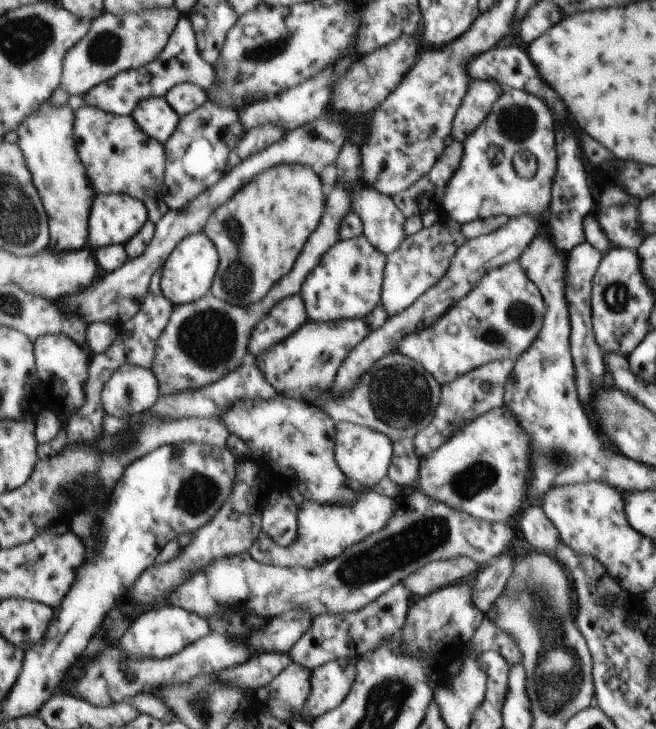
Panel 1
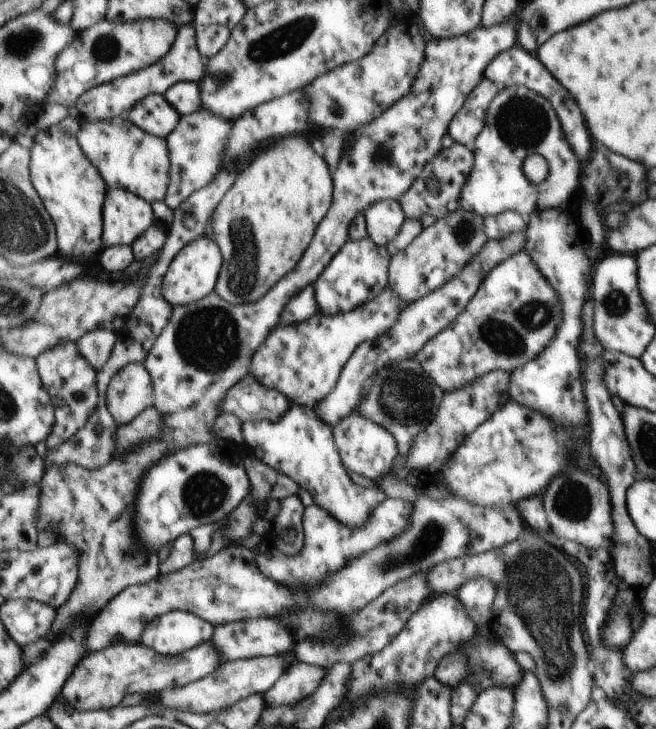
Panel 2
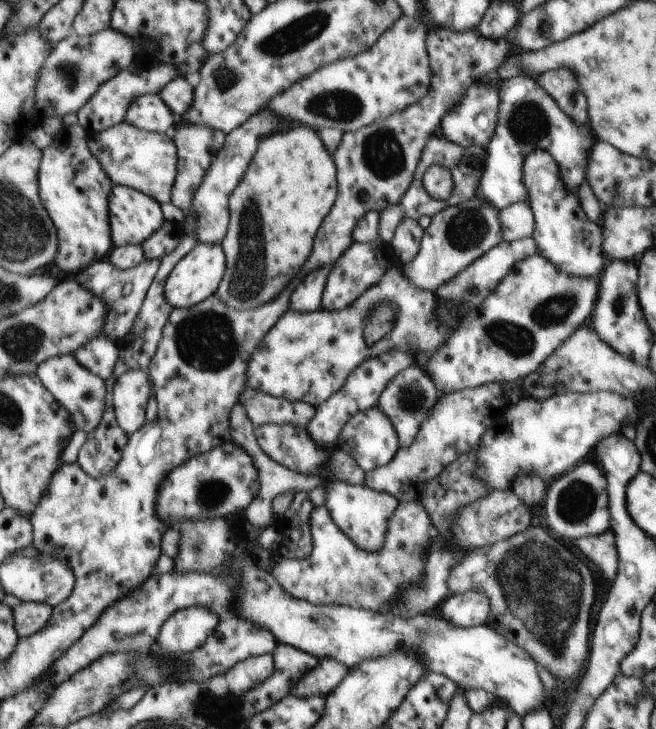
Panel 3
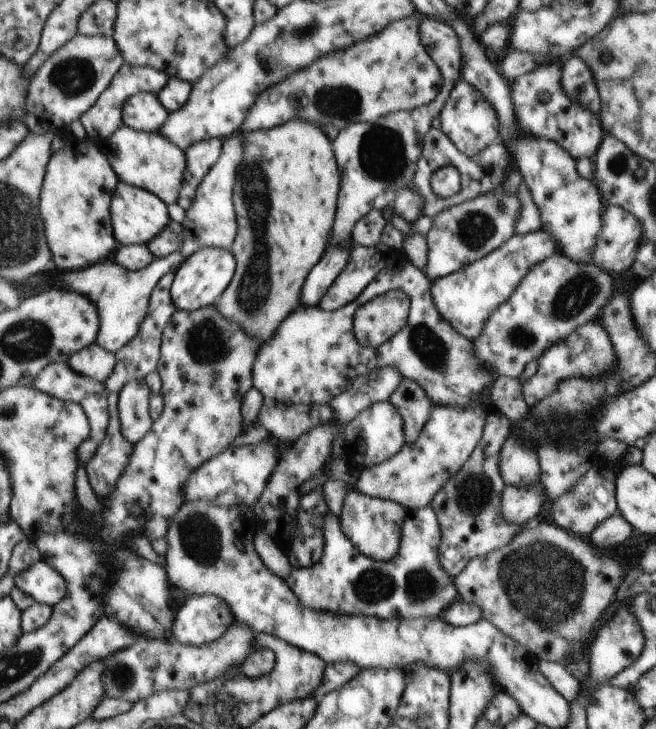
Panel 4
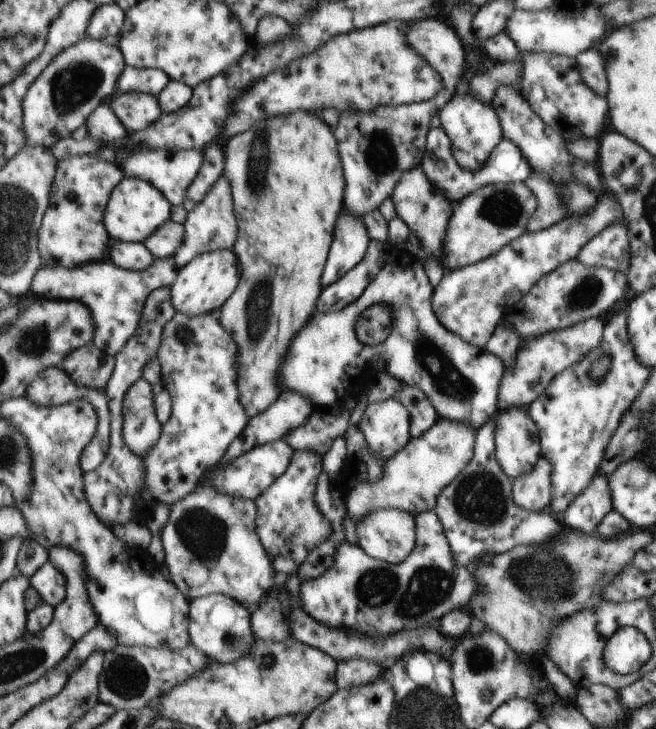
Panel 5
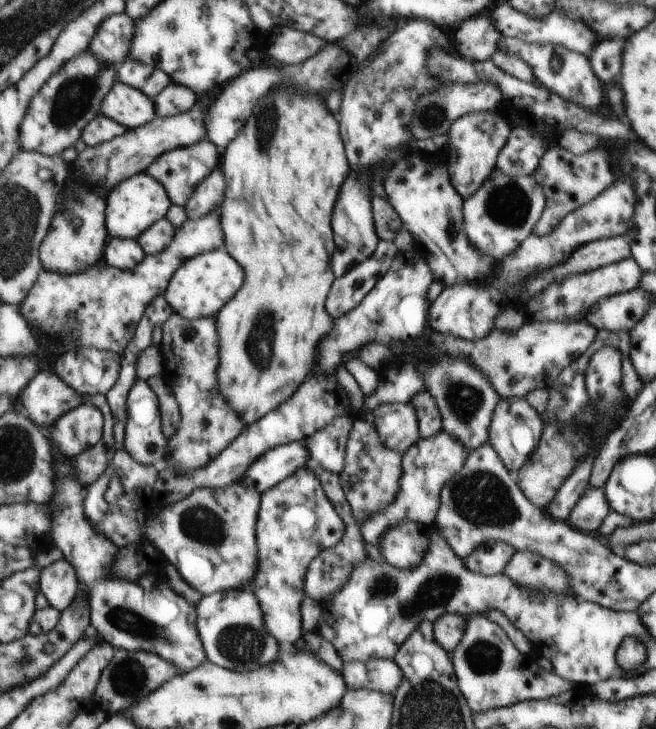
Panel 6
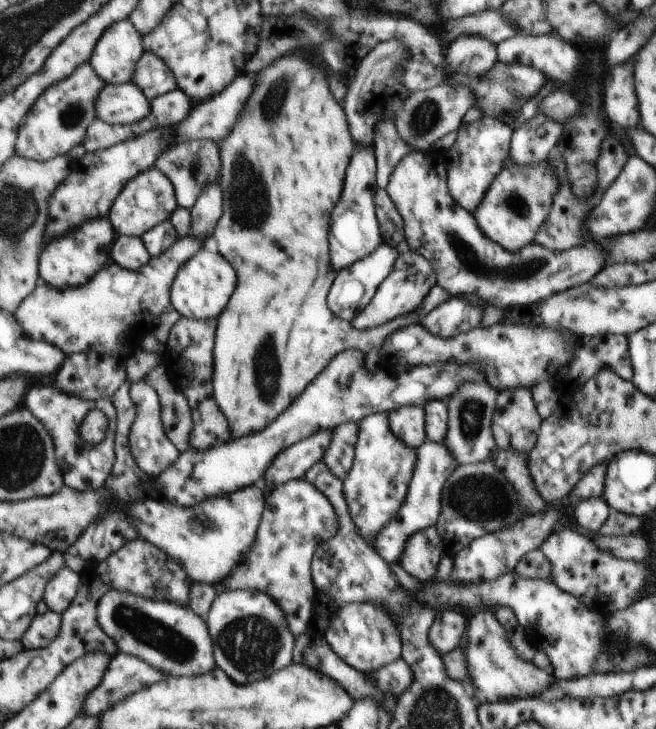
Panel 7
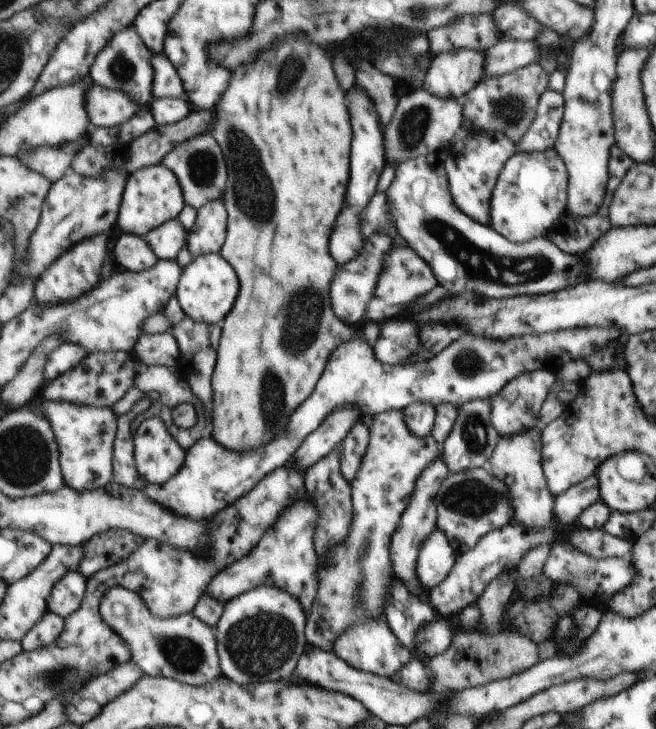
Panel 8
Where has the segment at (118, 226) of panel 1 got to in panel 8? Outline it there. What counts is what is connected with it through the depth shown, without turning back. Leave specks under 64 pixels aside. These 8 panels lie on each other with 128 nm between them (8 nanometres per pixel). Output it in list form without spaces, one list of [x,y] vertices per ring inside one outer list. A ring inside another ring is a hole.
[[[163,163],[148,166],[128,176],[117,224],[125,234],[144,237],[154,228],[177,219],[185,204],[186,197],[177,175]]]

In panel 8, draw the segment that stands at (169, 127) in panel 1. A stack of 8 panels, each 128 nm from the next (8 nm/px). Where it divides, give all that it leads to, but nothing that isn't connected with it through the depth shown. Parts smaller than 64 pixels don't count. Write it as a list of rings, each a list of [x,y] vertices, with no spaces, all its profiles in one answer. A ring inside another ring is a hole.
[[[93,81],[87,82],[86,109],[93,128],[117,126],[131,118],[141,107],[130,95]]]

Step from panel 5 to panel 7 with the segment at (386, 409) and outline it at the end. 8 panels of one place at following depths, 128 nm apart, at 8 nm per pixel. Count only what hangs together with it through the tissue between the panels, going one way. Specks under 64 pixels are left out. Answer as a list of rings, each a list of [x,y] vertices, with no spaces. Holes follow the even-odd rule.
[[[400,406],[386,413],[390,428],[407,446],[417,448],[427,440],[424,431],[424,410],[418,406]]]

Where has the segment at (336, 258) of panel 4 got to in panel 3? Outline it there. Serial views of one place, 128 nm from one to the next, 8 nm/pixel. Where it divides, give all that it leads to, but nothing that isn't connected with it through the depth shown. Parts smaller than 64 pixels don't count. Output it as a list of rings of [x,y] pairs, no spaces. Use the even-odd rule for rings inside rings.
[[[334,264],[315,269],[313,273],[309,273],[299,282],[290,300],[291,309],[301,312],[315,312],[323,308],[322,298]]]

